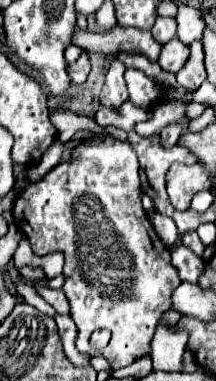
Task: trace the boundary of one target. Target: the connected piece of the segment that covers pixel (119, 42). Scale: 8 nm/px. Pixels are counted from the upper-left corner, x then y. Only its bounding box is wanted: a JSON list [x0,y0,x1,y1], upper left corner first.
[74,28,162,62]

